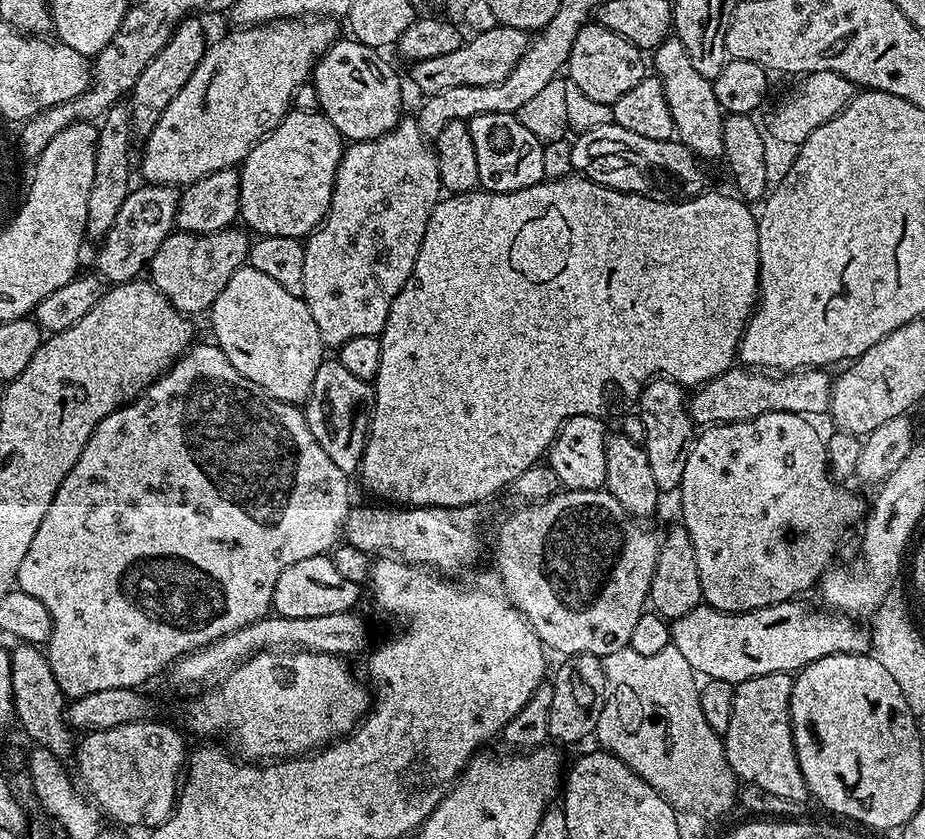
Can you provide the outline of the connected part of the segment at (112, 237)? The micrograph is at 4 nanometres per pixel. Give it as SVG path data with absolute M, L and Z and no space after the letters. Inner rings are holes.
M136 186L129 191L126 202L122 202L122 207L118 210L118 218L114 218L114 226L110 226L110 230L104 233L99 241L99 244L101 243L100 253L96 256L96 267L94 268L112 286L137 279L147 269L149 262L154 258L154 254L158 254L158 246L162 246L162 242L166 242L168 235L176 228L180 192L172 186L143 187Z

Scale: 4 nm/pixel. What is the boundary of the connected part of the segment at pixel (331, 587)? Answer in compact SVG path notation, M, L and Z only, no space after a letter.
M327 555L306 558L282 570L278 586L274 586L271 611L286 618L322 618L322 614L351 612L360 600L360 591L361 585L347 580Z

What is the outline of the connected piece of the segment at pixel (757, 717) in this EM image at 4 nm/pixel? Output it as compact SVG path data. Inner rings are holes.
M787 672L762 674L734 687L734 707L730 726L722 733L724 757L736 775L737 781L753 784L781 798L801 802L810 793L806 778L798 766L798 754L792 737L790 694L793 677Z

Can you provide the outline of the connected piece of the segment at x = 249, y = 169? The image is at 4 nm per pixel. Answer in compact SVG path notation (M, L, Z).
M290 110L239 165L239 219L245 220L253 233L265 236L304 238L315 232L330 210L332 187L345 147L344 137L323 112Z

